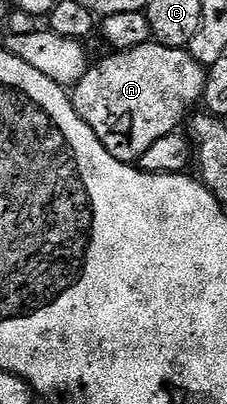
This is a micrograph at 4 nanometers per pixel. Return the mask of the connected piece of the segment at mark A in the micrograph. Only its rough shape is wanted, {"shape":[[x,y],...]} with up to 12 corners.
{"shape":[[150,41],[96,60],[73,108],[136,164],[204,100],[206,67]]}

